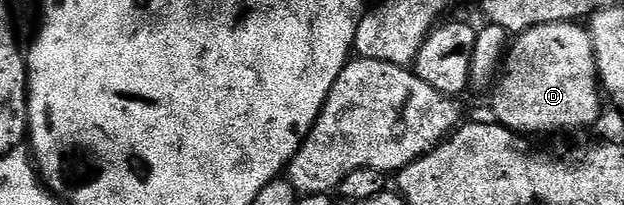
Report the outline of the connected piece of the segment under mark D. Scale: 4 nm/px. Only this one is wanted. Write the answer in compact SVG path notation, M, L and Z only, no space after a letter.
M577 21L552 23L520 32L514 39L491 91L497 122L514 133L526 131L529 135L581 131L591 126L601 115L602 96L588 30Z

